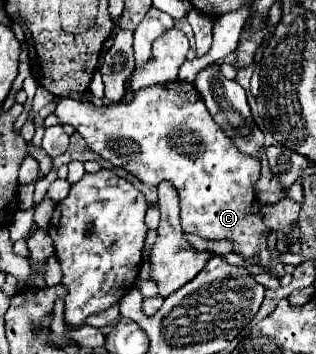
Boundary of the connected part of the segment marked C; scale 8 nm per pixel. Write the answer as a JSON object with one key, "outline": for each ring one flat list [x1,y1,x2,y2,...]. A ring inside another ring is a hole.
{"outline":[[175,80,161,86,147,86,137,90,131,102,113,102,99,108,73,98,61,98,55,114,61,124,71,124,95,154,109,160,113,166,127,170,139,182,147,186,159,186,163,180,171,182,171,186,179,192,181,228,185,232,197,234,205,240,231,240,235,254,245,260,255,258,257,264,269,268,269,274,275,278,285,276,285,264,269,254,267,234,271,230,263,222,263,204,257,200,255,184,261,178,261,164,257,158,241,154,237,146,233,146,231,138,227,138,227,134,213,122,201,94,191,82]]}

